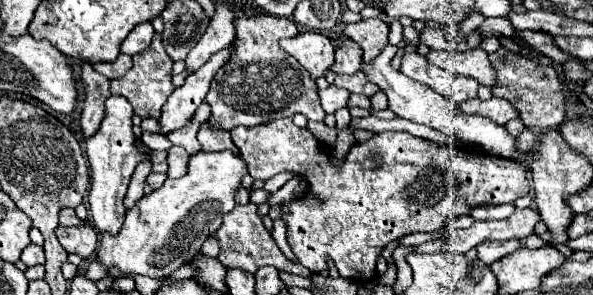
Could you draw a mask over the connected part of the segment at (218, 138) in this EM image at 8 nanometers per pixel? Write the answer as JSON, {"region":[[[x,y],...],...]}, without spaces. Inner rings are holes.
{"region":[[[206,122],[200,126],[198,142],[200,142],[200,146],[202,146],[204,152],[230,150],[230,152],[240,156],[238,148],[235,146],[234,142],[230,140],[230,134],[228,134],[228,132],[214,132],[214,130],[208,128]]]}

